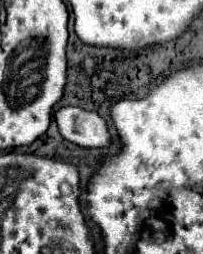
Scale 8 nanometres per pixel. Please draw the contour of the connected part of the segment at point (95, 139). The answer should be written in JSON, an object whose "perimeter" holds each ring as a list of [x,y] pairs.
{"perimeter":[[[61,107],[55,113],[59,133],[81,147],[107,147],[111,143],[111,133],[105,119],[99,113],[85,111],[81,107]]]}

